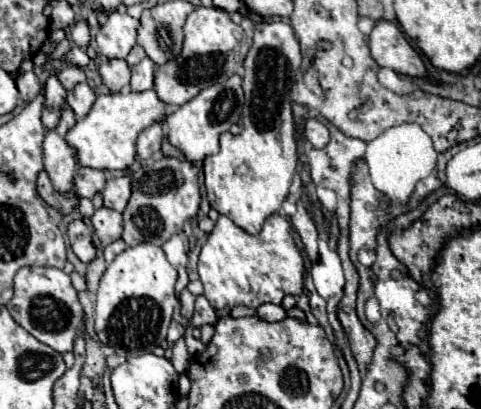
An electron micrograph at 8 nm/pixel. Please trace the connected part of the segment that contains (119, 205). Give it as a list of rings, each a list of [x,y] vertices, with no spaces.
[[[116,176],[106,182],[106,188],[102,192],[104,208],[124,212],[128,198],[130,198],[130,178],[128,176]]]

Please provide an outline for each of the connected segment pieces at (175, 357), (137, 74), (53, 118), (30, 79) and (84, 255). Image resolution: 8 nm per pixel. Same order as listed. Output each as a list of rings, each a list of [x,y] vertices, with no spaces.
[[[180,338],[176,341],[171,350],[171,363],[174,364],[176,372],[178,372],[178,374],[186,374],[188,364],[190,364],[190,354],[188,354],[188,350],[186,350],[185,339]]]
[[[144,58],[140,64],[132,66],[132,80],[130,80],[130,90],[132,92],[144,92],[152,88],[154,82],[154,68],[156,64],[150,58]]]
[[[52,74],[48,76],[46,84],[44,84],[44,110],[42,110],[42,124],[52,130],[52,126],[56,126],[56,122],[60,120],[60,114],[66,106],[66,90],[60,84],[60,80]]]
[[[24,72],[18,80],[16,80],[16,88],[20,92],[20,98],[24,102],[32,102],[40,92],[42,92],[42,84],[38,80],[38,76],[34,72]]]
[[[74,220],[68,226],[68,238],[70,238],[70,246],[72,252],[82,260],[82,262],[90,262],[96,256],[96,246],[90,238],[90,228],[82,222],[82,220]]]

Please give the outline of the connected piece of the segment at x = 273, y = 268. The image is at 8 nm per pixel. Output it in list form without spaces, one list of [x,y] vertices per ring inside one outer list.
[[[280,214],[268,216],[260,234],[248,234],[230,218],[220,216],[200,250],[198,274],[204,284],[204,296],[214,310],[226,306],[248,306],[256,310],[266,302],[280,304],[286,294],[298,296],[304,286],[302,254],[292,240],[290,222]]]

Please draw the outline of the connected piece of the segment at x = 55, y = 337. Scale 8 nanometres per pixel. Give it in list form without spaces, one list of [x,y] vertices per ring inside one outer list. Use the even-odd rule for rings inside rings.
[[[52,266],[20,268],[14,276],[14,296],[6,306],[12,318],[36,340],[48,344],[60,354],[72,350],[76,330],[84,318],[84,310],[78,302],[78,292],[74,290],[70,276],[64,274],[64,270]]]

